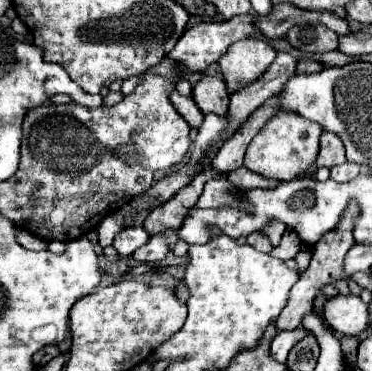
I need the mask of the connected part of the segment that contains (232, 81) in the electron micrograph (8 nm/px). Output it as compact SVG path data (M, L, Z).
M247 37L233 43L219 61L229 91L237 91L261 77L275 59L275 49L261 37Z

